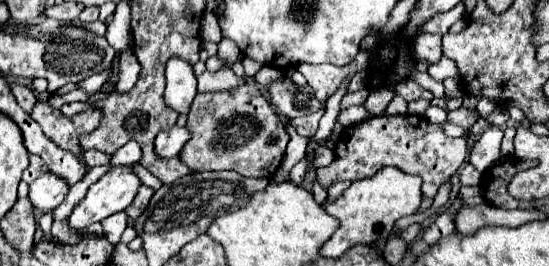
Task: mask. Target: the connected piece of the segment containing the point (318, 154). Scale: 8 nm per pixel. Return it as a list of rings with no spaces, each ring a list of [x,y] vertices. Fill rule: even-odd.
[[[315,146],[313,148],[313,166],[315,168],[321,168],[321,166],[329,166],[333,160],[335,160],[335,154],[329,150],[329,148],[325,148],[325,146]]]

